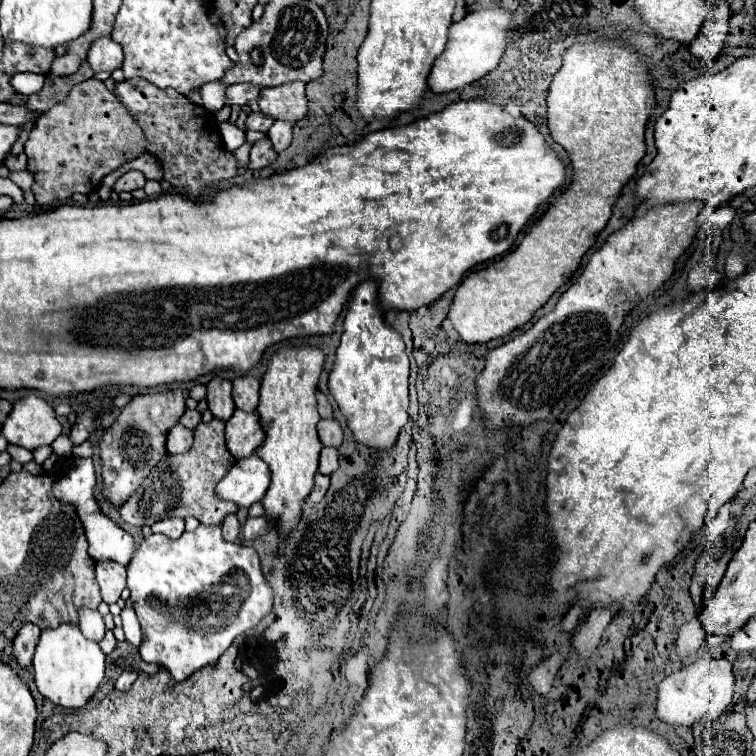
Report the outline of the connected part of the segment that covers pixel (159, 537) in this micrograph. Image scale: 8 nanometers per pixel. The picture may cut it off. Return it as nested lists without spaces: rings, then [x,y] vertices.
[[[200,524],[194,532],[184,532],[180,538],[172,540],[172,538],[166,538],[164,534],[152,534],[150,538],[144,538],[142,544],[138,546],[136,550],[136,556],[130,560],[128,564],[128,588],[132,592],[130,600],[134,604],[134,612],[140,620],[140,626],[142,626],[142,644],[140,644],[140,656],[144,662],[152,662],[152,664],[160,664],[164,666],[168,672],[170,672],[170,678],[174,682],[182,682],[186,680],[188,676],[192,676],[196,670],[204,668],[206,664],[212,664],[216,662],[226,650],[228,646],[234,642],[236,636],[244,634],[246,630],[254,628],[264,616],[266,612],[272,610],[272,592],[270,592],[270,586],[260,570],[260,560],[258,560],[258,554],[254,548],[248,548],[248,546],[242,546],[242,544],[234,544],[234,542],[226,542],[222,538],[222,530],[220,526],[204,526]]]

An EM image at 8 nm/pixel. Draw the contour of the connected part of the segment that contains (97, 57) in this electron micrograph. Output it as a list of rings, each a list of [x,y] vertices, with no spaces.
[[[106,36],[92,44],[86,60],[94,72],[114,72],[122,66],[122,48]]]

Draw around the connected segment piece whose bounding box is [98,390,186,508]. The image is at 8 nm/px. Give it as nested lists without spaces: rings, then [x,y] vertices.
[[[156,392],[134,396],[120,412],[118,420],[104,430],[100,436],[100,458],[102,458],[102,496],[112,506],[120,508],[152,472],[152,468],[166,456],[166,434],[174,424],[178,424],[184,406],[186,392]]]

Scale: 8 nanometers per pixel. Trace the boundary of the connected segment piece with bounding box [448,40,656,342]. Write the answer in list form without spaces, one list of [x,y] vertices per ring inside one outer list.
[[[596,40],[592,44],[576,44],[572,48],[568,48],[564,52],[564,60],[562,60],[562,68],[554,74],[554,80],[550,84],[550,90],[548,90],[548,128],[550,128],[550,136],[554,138],[556,144],[560,144],[568,156],[570,156],[570,162],[572,162],[572,180],[568,184],[568,188],[550,204],[550,208],[546,210],[544,218],[540,218],[532,228],[530,232],[522,238],[520,246],[516,250],[512,250],[510,254],[506,254],[504,258],[496,260],[494,264],[478,270],[478,272],[472,272],[470,276],[464,278],[464,282],[458,286],[456,294],[454,294],[454,302],[450,306],[450,312],[448,312],[448,318],[452,322],[452,326],[458,330],[458,334],[462,336],[464,342],[488,342],[492,338],[500,338],[500,336],[506,336],[510,334],[514,328],[526,324],[534,312],[544,306],[544,302],[560,288],[560,284],[566,284],[570,280],[570,276],[576,272],[576,268],[580,266],[580,260],[582,256],[586,254],[586,250],[590,250],[596,242],[596,234],[606,226],[610,214],[612,214],[612,204],[616,202],[616,198],[620,196],[620,190],[622,186],[636,174],[636,166],[638,162],[642,160],[642,156],[646,154],[646,144],[644,144],[644,128],[646,128],[646,122],[648,122],[648,116],[652,114],[654,106],[656,106],[656,98],[654,98],[654,86],[650,82],[650,76],[648,76],[648,60],[642,58],[642,56],[636,56],[634,50],[626,48],[624,44],[620,44],[618,40]]]

